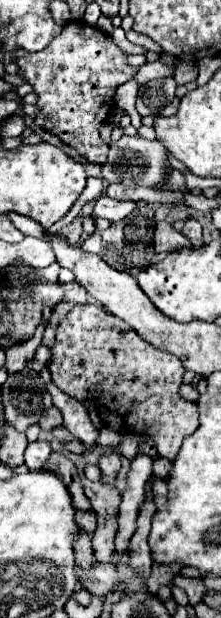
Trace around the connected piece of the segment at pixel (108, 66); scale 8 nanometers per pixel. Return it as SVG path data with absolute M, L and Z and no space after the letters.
M78 20L68 22L46 50L28 52L16 58L16 64L18 74L38 96L40 114L34 118L36 126L58 136L90 164L102 166L108 158L108 144L100 138L100 128L114 110L116 88L136 74L136 68L126 64L126 54L106 32Z

